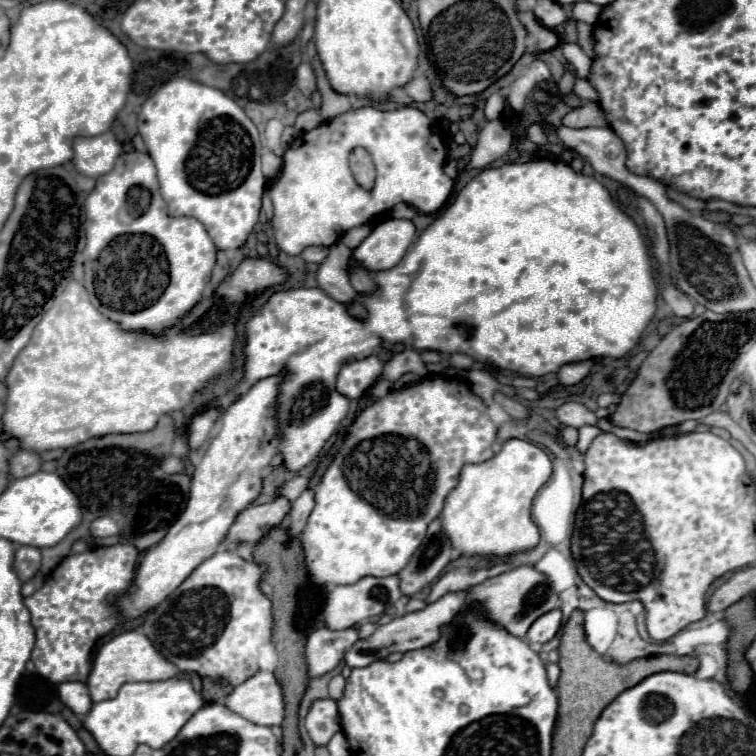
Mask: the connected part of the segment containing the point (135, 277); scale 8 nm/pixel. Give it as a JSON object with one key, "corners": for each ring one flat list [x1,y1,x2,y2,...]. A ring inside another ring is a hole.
{"corners":[[137,150,121,154,117,166,109,174,97,178,95,188,85,200,85,212,85,288,97,310,125,326,125,330,149,330,151,334,159,334,199,302,215,266,217,248,195,218,167,216,149,154],[131,186,149,190,151,204,143,216,125,224,119,218,119,210]]}

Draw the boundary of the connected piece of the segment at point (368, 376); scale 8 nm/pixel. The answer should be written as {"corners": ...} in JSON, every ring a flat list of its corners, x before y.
{"corners":[[367,356,357,362,349,362,341,368,337,376,337,392,349,400,359,400,371,384,379,380,383,372,383,362,377,356]]}

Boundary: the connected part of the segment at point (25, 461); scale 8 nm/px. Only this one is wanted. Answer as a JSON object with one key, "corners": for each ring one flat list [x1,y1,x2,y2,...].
{"corners":[[19,450,13,458,11,458,11,472,9,472,9,478,17,480,17,478,23,478,23,476,31,476,35,472,39,472,43,460,37,452,31,452,31,450]]}

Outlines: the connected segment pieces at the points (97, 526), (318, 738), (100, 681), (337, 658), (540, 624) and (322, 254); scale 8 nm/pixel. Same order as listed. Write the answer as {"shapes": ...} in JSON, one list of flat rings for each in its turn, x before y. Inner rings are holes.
{"shapes":[[[101,516,91,522,91,532,93,532,93,536,115,536,119,532,119,526,115,524,113,518]],[[315,700,305,718,305,728,315,746,327,746,331,736,341,730,335,700]],[[131,630,131,632,123,632,115,638,111,638,109,642,105,642,95,660,93,660,93,668,91,668,91,674,87,678,87,688,91,692,91,698,93,702,101,702,101,700,109,700,109,698,115,698,117,696,117,690,121,688,121,684,125,682,155,682,155,680,165,680,165,678,173,678,173,676,179,676,179,668,169,662,155,646,153,642,137,632,137,630]],[[319,628,307,638,307,664,309,664,309,676,323,676,325,672,333,670,341,662,341,654,357,642,357,630,331,630,331,628]],[[551,610,549,614,543,614,531,624,525,640,529,640,531,644,545,644,559,632,559,628,561,628,561,610]],[[311,246,311,248,305,248,305,250,303,250,303,260,305,260,305,262,321,264,327,256,329,256,329,250,327,250,327,248,321,248,321,246]]]}

